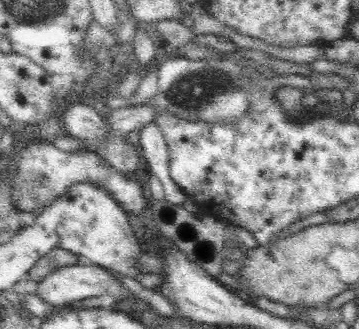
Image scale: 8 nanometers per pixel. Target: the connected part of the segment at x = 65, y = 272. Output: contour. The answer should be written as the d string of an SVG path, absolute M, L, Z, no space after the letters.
M81 262L72 266L66 265L66 267L60 267L60 269L48 273L39 282L36 295L50 305L62 307L86 298L97 297L101 299L105 295L110 295L116 301L122 301L128 298L129 291L106 268L96 264Z

